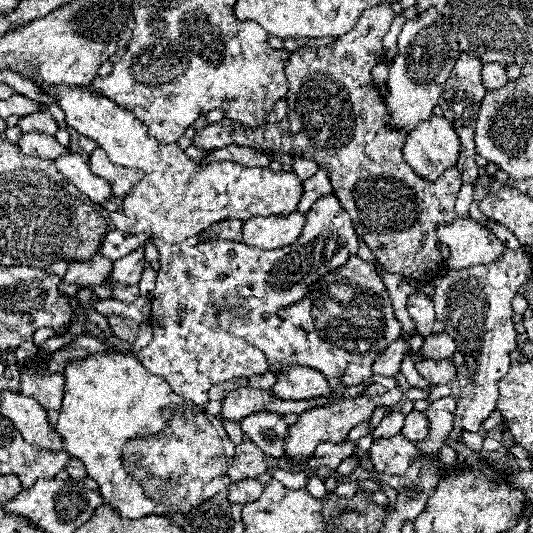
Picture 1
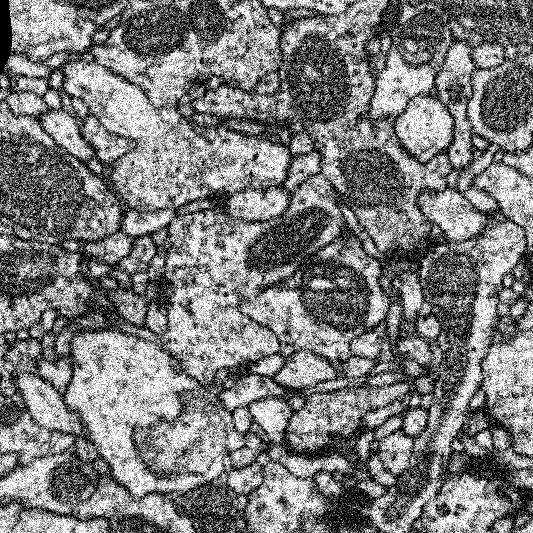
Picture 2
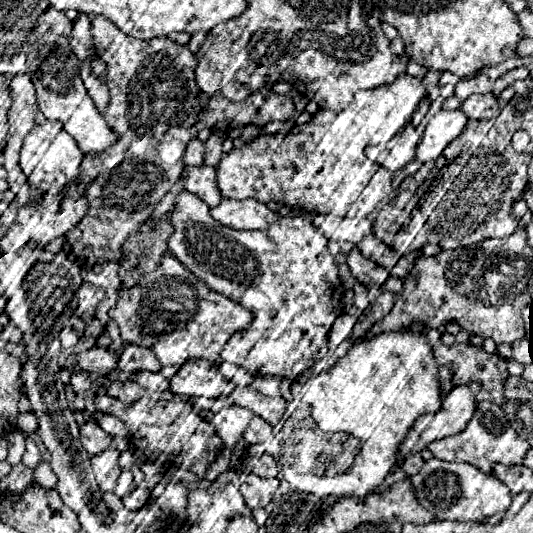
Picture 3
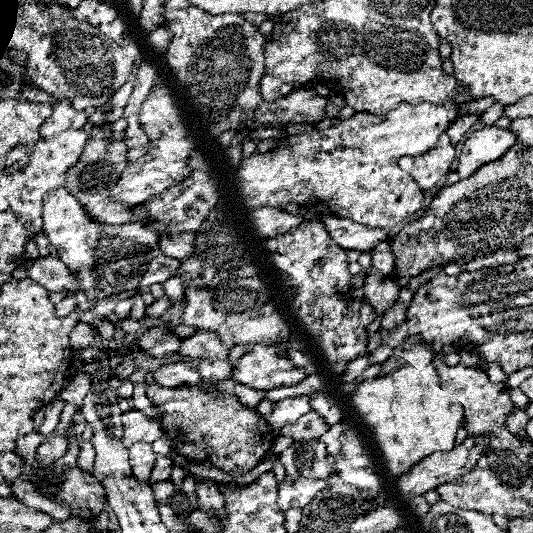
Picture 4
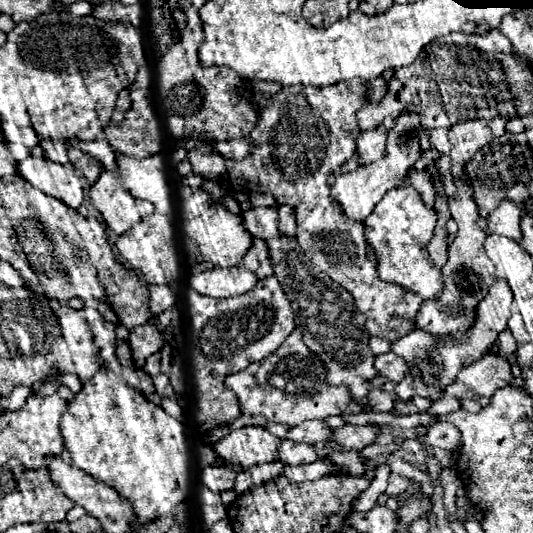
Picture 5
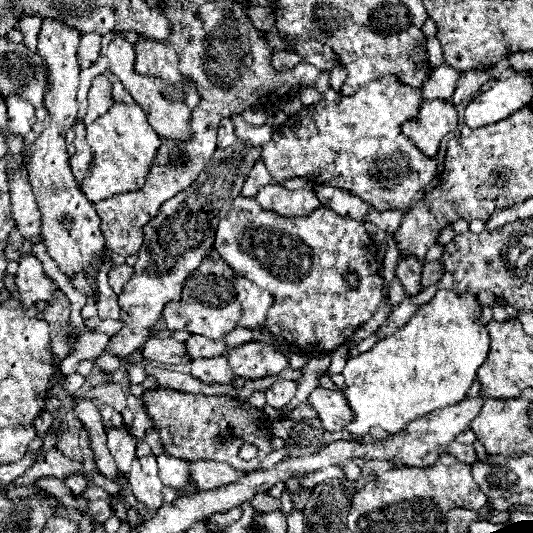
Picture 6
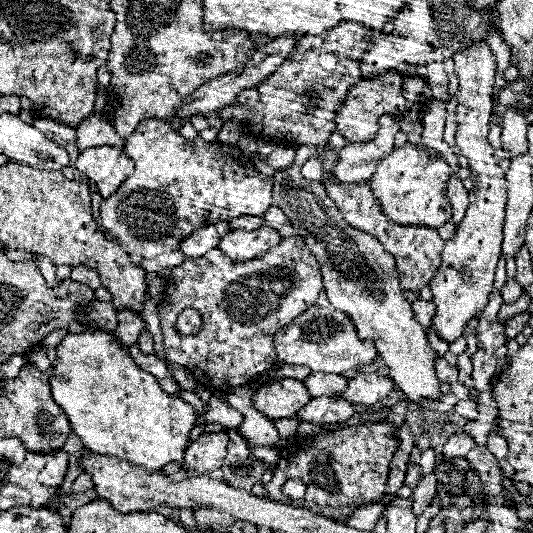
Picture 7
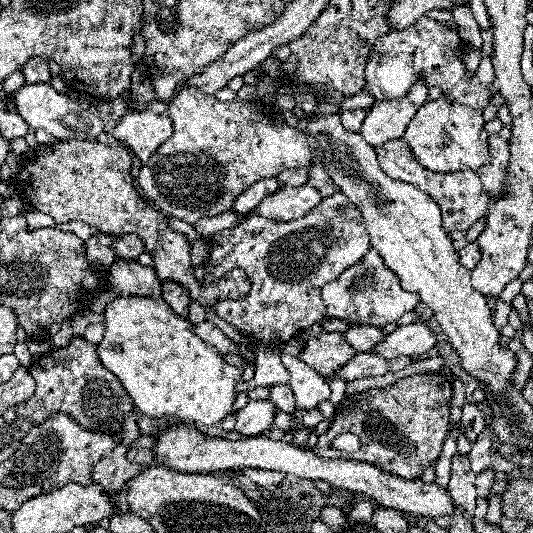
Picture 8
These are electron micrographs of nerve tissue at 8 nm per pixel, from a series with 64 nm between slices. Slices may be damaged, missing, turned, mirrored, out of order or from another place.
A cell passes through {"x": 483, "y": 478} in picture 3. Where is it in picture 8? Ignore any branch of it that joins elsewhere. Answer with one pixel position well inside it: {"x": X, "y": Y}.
{"x": 70, "y": 506}

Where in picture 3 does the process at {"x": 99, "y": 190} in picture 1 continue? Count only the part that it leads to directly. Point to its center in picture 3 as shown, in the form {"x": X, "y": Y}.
{"x": 444, "y": 128}

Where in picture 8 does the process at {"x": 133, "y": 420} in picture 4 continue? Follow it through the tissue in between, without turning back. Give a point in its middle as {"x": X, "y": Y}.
{"x": 480, "y": 456}

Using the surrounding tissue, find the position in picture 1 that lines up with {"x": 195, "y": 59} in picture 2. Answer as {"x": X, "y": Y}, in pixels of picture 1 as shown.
{"x": 200, "y": 90}

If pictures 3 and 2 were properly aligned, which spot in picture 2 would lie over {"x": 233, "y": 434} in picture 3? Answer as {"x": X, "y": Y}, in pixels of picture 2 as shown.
{"x": 268, "y": 427}

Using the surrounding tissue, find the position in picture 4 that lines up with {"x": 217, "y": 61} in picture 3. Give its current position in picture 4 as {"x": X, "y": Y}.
{"x": 286, "y": 45}

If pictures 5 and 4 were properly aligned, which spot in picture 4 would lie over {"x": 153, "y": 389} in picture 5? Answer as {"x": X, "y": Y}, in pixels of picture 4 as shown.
{"x": 383, "y": 364}

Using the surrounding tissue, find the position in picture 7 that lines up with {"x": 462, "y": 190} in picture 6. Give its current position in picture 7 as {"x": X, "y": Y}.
{"x": 75, "y": 234}

